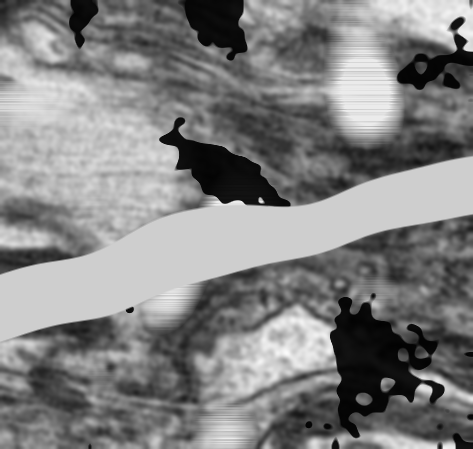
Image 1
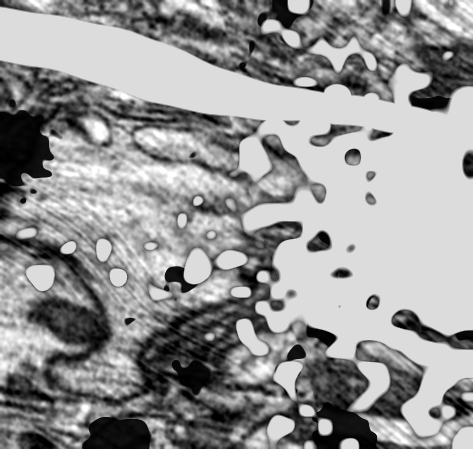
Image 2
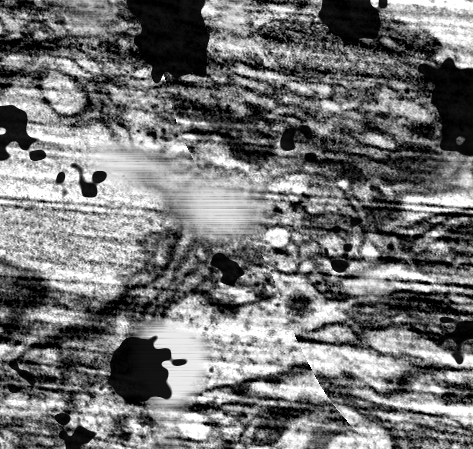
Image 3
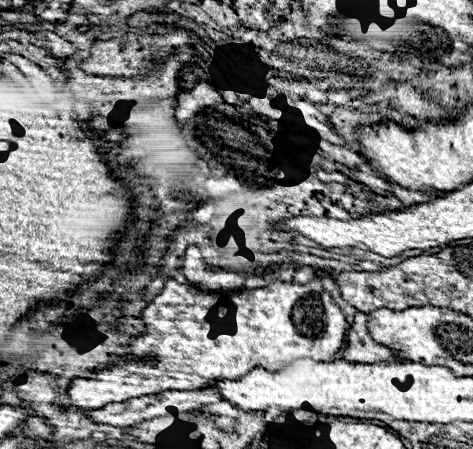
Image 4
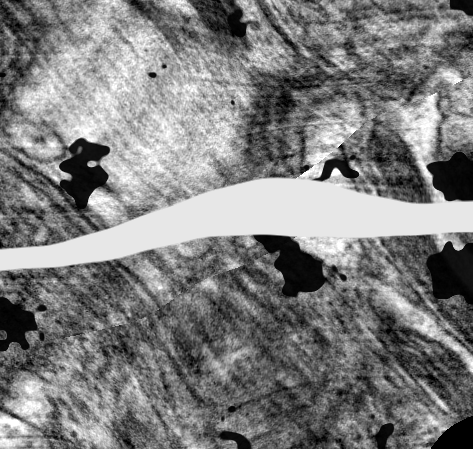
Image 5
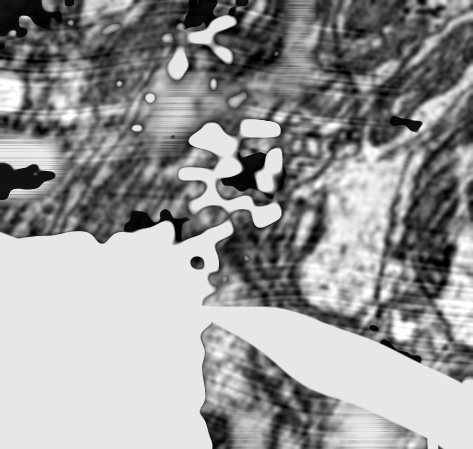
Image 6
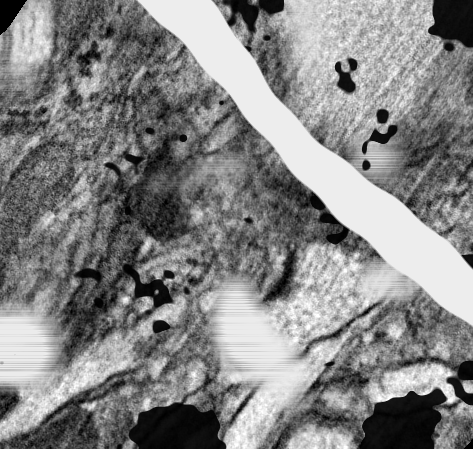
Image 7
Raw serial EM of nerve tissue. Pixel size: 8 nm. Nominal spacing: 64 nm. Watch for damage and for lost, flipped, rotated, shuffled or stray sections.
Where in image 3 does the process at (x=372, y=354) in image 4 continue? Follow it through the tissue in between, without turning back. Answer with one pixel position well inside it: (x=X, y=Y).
(x=335, y=334)

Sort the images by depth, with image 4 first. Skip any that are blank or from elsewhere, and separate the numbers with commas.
4, 7, 3, 6, 1, 5, 2

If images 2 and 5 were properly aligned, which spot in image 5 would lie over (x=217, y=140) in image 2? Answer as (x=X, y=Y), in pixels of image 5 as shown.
(x=133, y=270)

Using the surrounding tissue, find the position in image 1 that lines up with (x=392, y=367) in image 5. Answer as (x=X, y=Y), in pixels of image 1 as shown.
(x=454, y=327)

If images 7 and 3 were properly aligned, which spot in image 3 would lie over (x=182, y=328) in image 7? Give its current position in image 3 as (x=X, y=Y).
(x=320, y=240)

